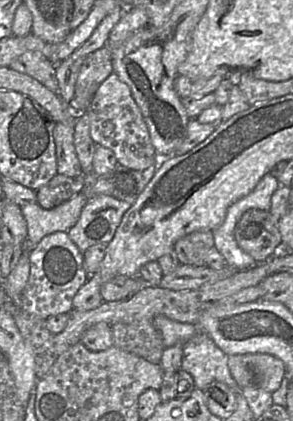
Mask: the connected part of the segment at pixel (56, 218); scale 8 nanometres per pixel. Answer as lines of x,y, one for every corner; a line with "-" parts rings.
84,193
74,194
62,204
44,209
37,202
21,207
27,224
27,239
23,243
23,253
36,246
43,237
57,231
67,232
79,219
88,198

